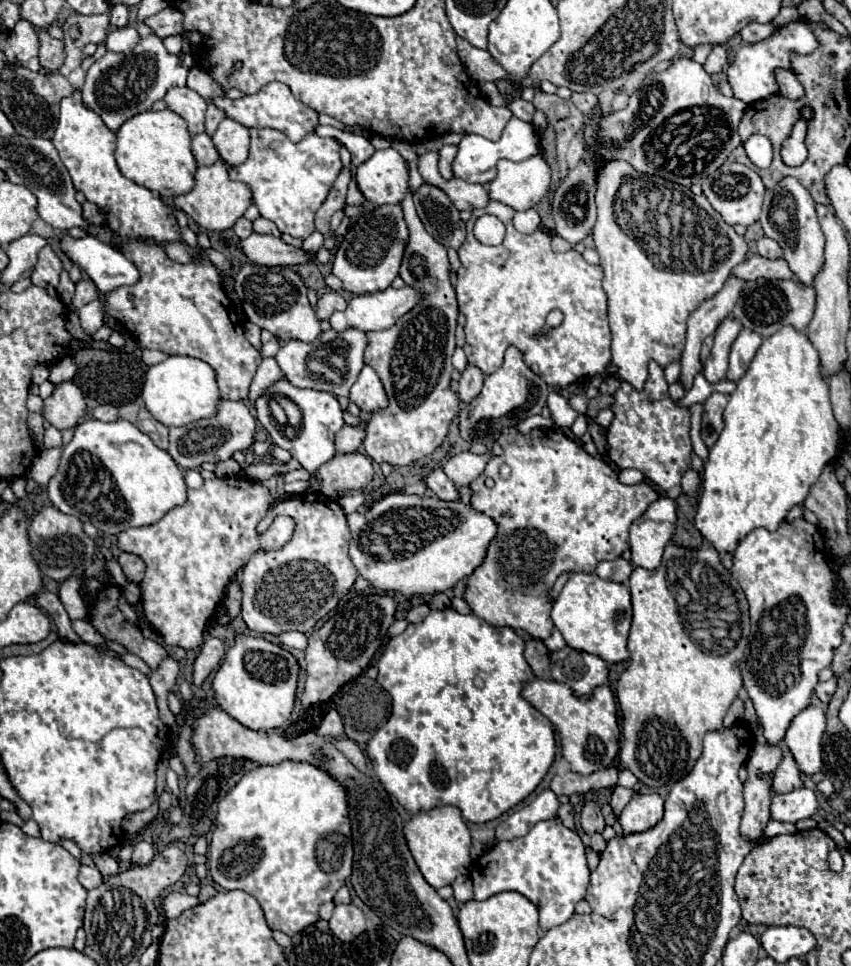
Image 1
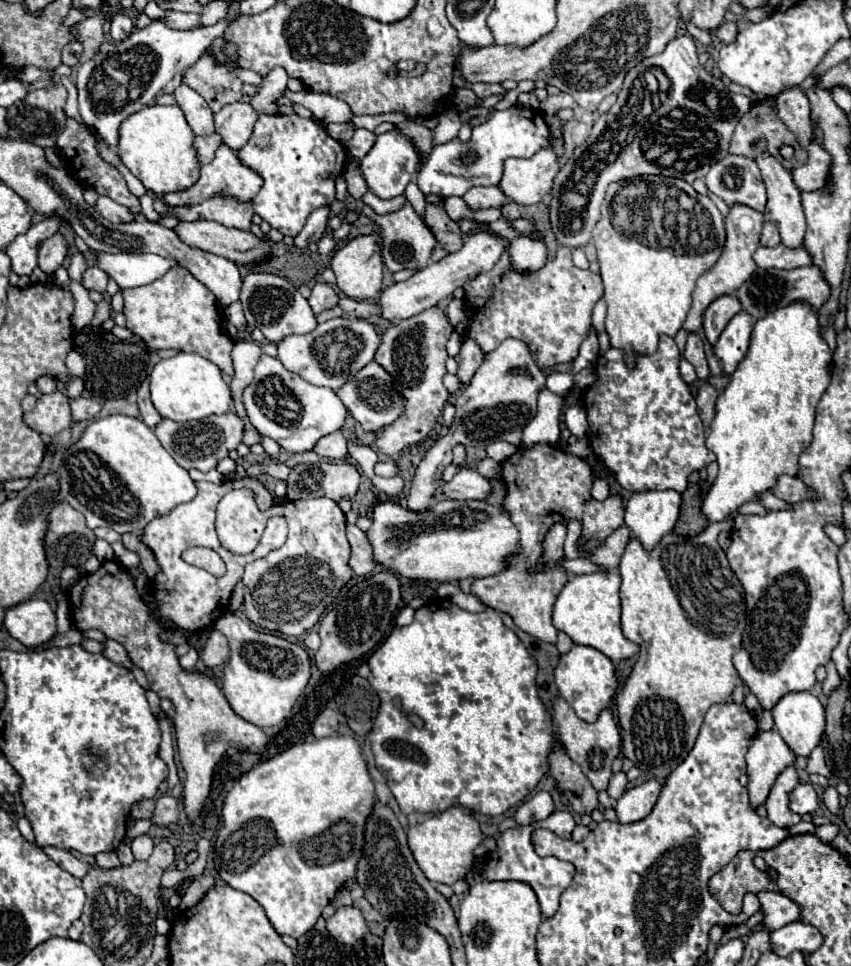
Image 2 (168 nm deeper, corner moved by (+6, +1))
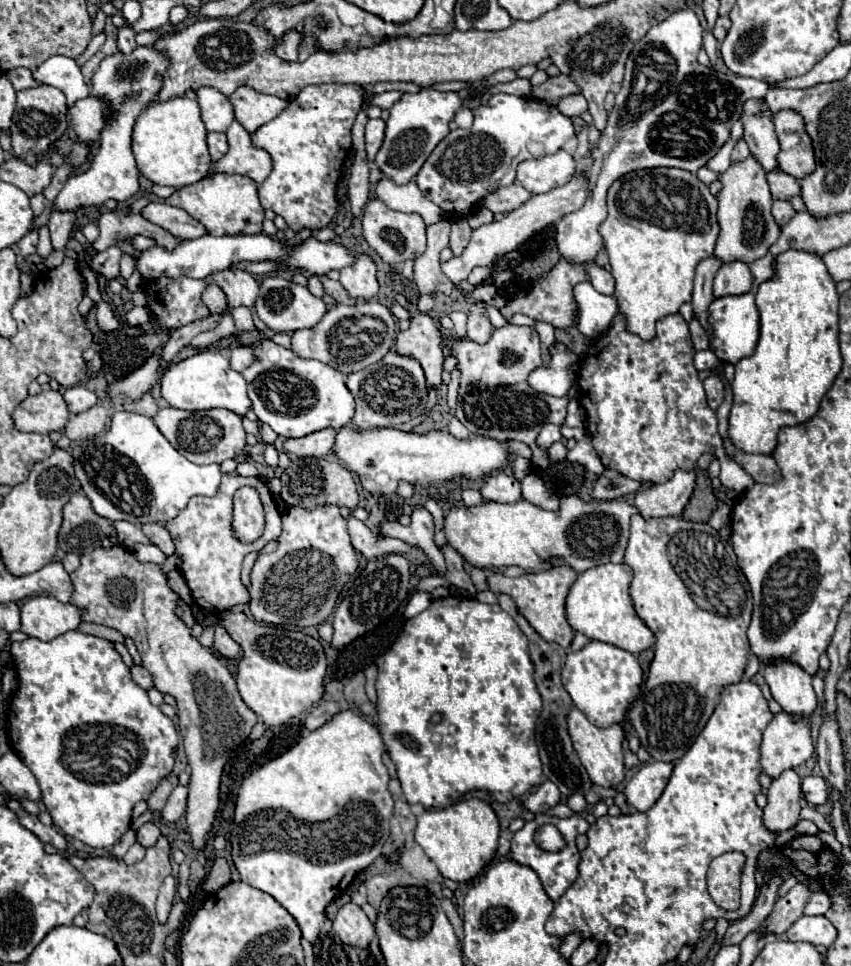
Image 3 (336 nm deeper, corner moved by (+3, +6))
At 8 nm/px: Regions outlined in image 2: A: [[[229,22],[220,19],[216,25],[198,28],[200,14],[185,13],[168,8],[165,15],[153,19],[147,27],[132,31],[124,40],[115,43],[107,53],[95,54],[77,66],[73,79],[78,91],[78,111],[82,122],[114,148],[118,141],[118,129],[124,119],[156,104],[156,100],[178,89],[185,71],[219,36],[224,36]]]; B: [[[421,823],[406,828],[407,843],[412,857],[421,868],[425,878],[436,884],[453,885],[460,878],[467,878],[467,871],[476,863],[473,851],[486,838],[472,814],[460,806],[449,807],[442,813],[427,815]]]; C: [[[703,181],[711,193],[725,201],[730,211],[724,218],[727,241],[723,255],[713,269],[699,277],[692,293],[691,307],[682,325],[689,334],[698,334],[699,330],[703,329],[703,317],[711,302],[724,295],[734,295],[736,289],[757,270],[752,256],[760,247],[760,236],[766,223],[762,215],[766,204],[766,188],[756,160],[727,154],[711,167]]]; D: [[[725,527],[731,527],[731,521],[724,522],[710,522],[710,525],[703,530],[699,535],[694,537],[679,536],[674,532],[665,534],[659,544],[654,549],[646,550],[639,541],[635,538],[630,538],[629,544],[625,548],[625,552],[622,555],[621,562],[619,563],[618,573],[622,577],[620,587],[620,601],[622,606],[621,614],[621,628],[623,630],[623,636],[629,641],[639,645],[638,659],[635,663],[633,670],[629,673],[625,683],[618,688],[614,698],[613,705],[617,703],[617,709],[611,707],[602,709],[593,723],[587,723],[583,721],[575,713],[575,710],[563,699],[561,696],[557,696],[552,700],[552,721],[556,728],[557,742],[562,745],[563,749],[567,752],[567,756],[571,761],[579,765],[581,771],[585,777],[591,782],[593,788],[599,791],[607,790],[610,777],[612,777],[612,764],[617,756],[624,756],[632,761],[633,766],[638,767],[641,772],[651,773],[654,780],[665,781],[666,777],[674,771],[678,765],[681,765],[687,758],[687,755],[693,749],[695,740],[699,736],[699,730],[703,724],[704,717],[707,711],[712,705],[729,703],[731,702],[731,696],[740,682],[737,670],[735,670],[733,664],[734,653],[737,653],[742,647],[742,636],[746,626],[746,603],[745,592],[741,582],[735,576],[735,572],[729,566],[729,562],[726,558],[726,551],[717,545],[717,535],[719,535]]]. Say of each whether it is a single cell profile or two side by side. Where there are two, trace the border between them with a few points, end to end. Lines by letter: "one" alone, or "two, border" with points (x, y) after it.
A: two, border (158, 20), (172, 28), (197, 28)
B: one
C: two, border (730, 208), (735, 204), (745, 204), (761, 213)
D: two, border (614, 710), (621, 739), (621, 755)

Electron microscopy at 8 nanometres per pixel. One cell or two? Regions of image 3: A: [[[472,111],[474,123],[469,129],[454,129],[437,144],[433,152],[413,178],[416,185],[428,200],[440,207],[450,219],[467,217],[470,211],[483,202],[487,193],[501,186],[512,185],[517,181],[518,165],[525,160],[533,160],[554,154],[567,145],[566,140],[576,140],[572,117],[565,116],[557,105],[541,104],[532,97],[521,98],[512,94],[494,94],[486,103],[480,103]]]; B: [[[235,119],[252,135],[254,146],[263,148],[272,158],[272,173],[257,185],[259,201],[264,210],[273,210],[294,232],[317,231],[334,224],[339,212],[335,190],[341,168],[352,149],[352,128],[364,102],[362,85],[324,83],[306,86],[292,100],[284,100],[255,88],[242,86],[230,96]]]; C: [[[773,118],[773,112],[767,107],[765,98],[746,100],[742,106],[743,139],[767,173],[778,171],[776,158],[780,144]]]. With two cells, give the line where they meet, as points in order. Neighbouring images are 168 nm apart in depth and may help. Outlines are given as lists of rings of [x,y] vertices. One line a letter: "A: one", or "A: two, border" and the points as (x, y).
A: one
B: two, border (288, 101), (274, 117), (260, 125), (252, 135)
C: one

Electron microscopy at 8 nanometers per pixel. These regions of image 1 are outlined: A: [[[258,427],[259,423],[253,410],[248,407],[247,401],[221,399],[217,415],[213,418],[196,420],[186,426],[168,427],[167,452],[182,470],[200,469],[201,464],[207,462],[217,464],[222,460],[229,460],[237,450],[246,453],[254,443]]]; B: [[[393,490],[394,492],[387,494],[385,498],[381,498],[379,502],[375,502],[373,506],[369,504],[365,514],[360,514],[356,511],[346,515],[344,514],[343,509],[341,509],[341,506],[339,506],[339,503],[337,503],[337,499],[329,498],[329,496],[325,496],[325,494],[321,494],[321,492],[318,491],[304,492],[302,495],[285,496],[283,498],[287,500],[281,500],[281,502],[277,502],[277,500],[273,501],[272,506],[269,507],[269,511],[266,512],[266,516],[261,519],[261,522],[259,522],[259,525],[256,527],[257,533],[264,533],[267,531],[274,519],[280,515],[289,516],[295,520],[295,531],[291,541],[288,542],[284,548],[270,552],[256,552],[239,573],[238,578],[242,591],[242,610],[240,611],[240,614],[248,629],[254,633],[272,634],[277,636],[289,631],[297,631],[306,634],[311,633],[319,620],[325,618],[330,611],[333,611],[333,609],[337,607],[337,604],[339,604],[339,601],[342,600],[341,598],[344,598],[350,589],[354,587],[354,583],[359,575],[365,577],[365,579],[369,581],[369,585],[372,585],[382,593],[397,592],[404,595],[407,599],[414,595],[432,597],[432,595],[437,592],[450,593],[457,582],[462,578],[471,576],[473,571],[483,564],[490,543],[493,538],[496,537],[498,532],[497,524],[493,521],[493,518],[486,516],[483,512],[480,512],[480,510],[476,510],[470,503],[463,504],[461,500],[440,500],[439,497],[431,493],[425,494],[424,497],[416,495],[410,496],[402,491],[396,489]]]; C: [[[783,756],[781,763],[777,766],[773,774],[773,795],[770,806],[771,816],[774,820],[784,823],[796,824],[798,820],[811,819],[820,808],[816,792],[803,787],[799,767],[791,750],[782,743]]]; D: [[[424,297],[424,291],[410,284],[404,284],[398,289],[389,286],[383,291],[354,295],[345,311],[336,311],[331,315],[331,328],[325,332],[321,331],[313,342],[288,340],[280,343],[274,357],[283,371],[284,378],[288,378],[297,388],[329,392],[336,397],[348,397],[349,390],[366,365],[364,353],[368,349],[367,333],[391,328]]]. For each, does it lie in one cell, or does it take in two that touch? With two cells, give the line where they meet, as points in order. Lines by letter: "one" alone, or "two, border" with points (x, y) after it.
A: one
B: two, border (346, 515), (346, 523), (350, 531), (348, 555), (360, 574)
C: two, border (802, 787), (784, 793), (773, 793)
D: two, border (331, 328), (341, 330), (350, 326), (356, 326), (366, 333)

